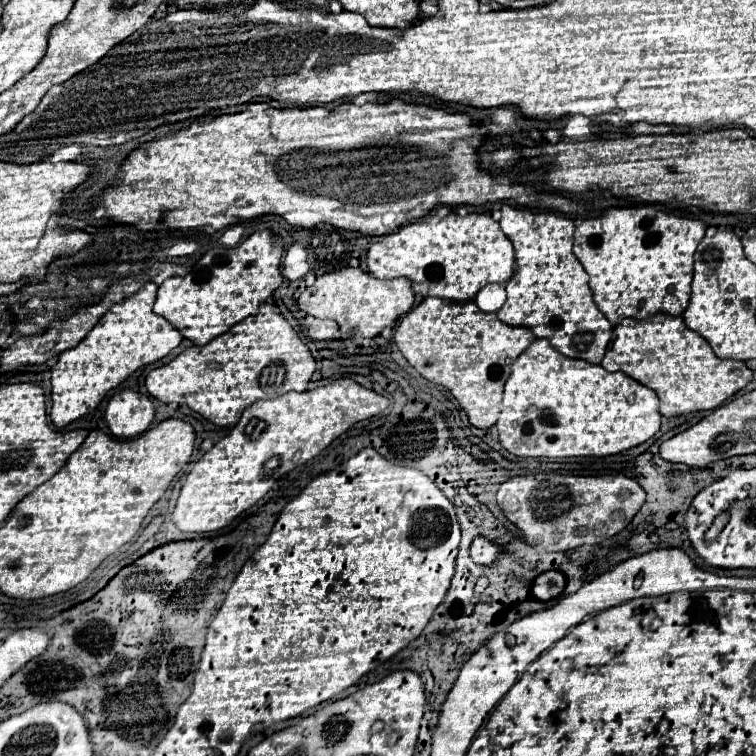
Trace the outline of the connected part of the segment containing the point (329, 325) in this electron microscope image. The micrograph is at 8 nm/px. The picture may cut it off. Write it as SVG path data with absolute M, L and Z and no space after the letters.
M312 320L308 336L312 340L334 340L338 338L338 324L334 324L332 320Z

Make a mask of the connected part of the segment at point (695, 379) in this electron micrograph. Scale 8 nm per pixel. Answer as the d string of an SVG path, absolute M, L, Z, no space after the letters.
M656 314L642 322L622 320L614 328L612 344L600 364L608 372L624 372L652 388L660 398L658 412L666 418L714 410L752 380L752 370L744 362L718 358L700 334L686 328L680 316L670 314Z

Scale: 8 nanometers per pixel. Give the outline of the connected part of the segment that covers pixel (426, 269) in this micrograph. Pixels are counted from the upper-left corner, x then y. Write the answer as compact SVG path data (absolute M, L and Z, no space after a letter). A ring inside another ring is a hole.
M450 212L446 216L424 216L382 236L370 246L366 264L376 278L408 278L416 284L428 284L428 296L468 302L486 284L506 284L512 278L514 248L490 214L458 216Z

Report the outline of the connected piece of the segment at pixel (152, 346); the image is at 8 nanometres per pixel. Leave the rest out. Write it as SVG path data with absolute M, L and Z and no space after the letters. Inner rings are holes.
M148 282L132 296L124 298L124 302L114 304L76 348L58 356L58 362L52 368L50 420L54 426L62 428L92 412L102 398L120 386L130 374L142 366L162 360L182 342L182 334L166 318L152 310L156 290L158 286Z

